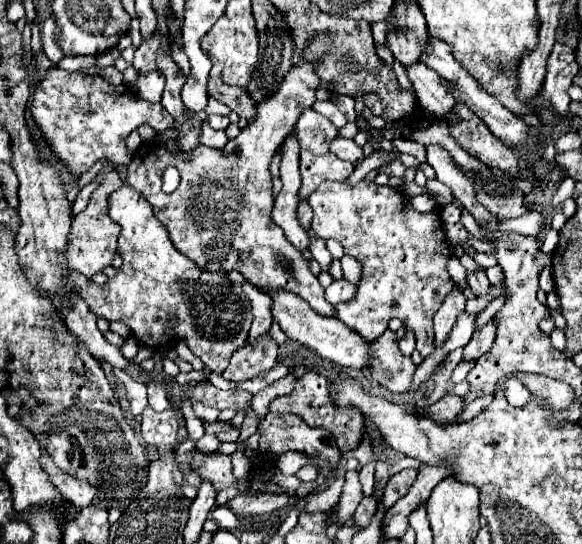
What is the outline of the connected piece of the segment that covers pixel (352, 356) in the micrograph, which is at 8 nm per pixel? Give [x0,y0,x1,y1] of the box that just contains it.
[264,289,370,369]

